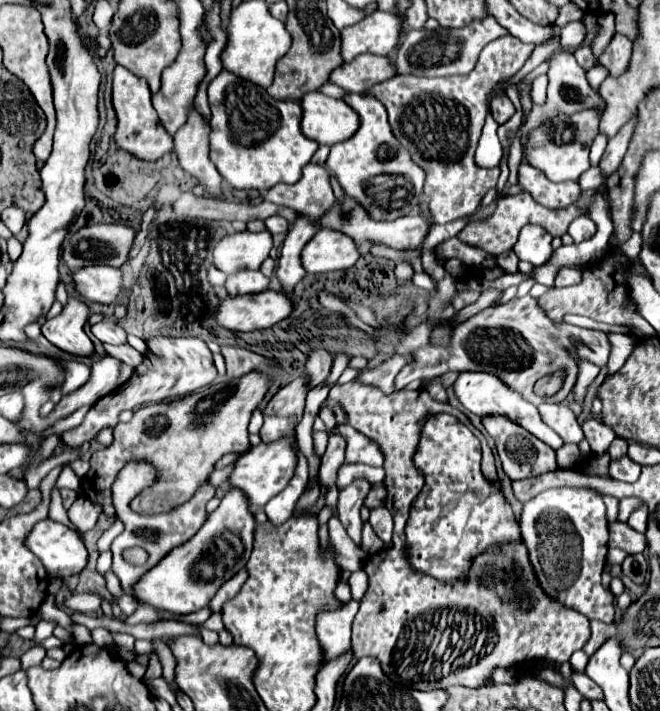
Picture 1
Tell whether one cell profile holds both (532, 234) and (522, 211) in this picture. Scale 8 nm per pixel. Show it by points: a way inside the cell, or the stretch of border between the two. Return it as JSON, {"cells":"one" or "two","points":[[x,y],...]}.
{"cells":"two","points":[[513,250],[521,229],[528,224],[541,225],[554,238]]}

